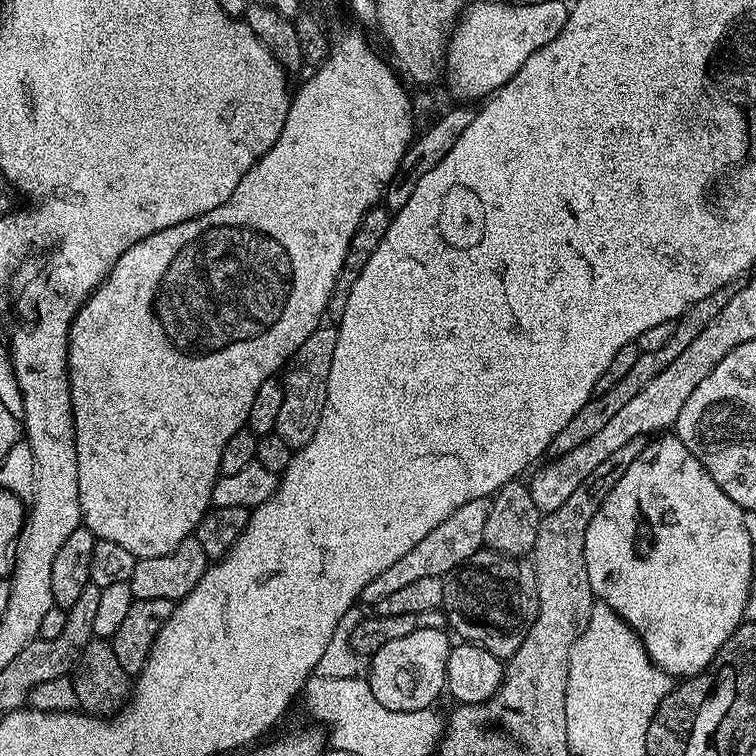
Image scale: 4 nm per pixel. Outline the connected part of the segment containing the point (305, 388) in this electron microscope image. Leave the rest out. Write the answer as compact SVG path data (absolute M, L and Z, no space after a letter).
M321 326L302 342L300 349L288 361L286 368L288 376L283 377L284 397L282 410L276 423L277 434L292 449L306 446L310 438L314 438L314 430L318 430L318 422L322 418L322 410L328 393L328 371L330 362L334 362L334 346L338 346L338 331L335 327Z

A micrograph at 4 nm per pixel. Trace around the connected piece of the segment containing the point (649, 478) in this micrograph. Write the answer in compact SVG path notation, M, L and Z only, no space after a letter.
M664 434L659 438L652 438L645 443L642 454L630 462L630 470L622 474L618 482L606 494L602 506L598 506L598 514L590 518L590 526L586 526L586 578L590 578L590 590L597 601L610 606L624 619L636 632L636 636L648 651L648 656L663 672L674 678L687 678L695 676L697 672L705 667L707 661L718 654L718 650L734 634L734 630L739 628L745 619L748 610L748 587L754 578L752 572L752 548L754 542L750 534L746 534L746 522L744 521L745 509L739 508L730 498L726 498L724 491L710 478L708 471L686 450L683 442L674 434Z

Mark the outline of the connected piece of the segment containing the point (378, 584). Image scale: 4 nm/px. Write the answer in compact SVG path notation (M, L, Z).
M475 500L466 502L466 506L458 506L458 510L454 510L454 514L450 514L450 518L446 518L446 522L434 526L434 530L430 530L430 534L426 534L426 538L422 538L422 542L418 542L418 546L413 546L409 552L402 554L402 558L398 558L398 562L394 562L394 566L382 570L382 574L378 574L378 578L371 580L366 586L366 590L362 590L360 600L368 603L368 606L374 606L378 602L382 602L382 598L396 593L397 590L415 580L435 576L444 578L455 572L461 564L466 563L473 554L485 547L486 518L490 518L488 500Z

